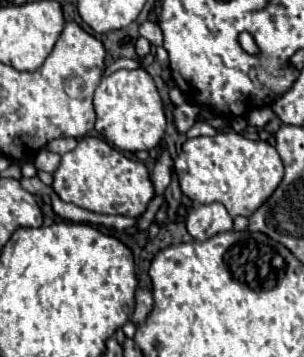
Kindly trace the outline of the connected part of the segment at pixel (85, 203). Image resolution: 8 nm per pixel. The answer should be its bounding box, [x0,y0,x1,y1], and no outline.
[51,137,153,217]

